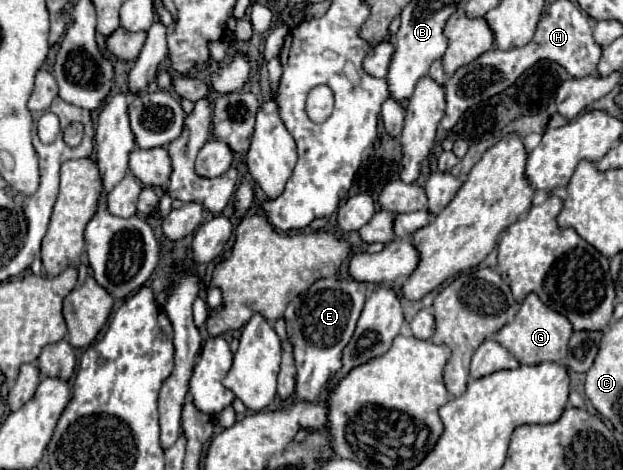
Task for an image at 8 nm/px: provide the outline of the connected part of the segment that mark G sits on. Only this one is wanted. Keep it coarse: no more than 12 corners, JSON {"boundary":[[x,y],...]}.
{"boundary":[[528,294],[494,340],[520,364],[562,362],[572,324]]}

